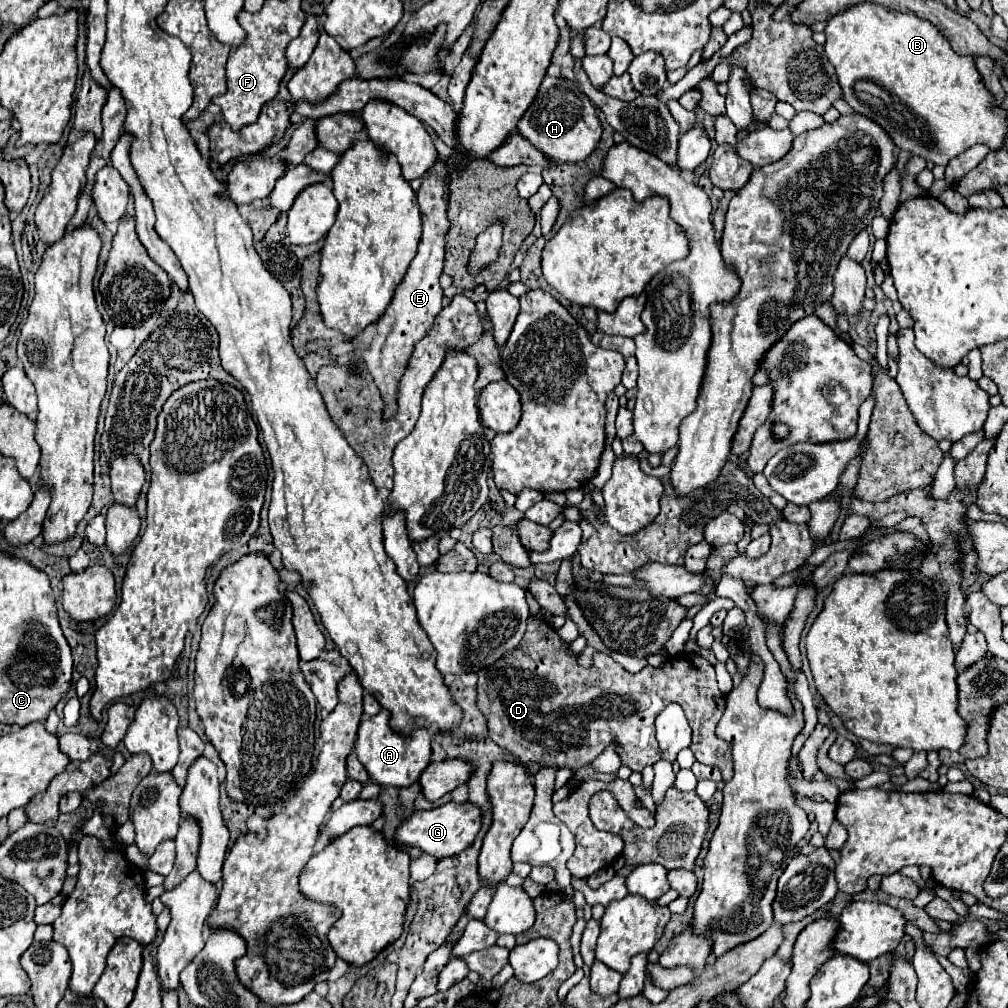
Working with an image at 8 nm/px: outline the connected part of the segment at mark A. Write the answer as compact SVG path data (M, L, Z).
M381 709L377 715L361 721L355 751L363 767L369 771L371 781L383 787L409 787L419 781L423 769L431 763L431 735L427 729L417 729L415 733L405 735L393 731L389 727L389 711Z

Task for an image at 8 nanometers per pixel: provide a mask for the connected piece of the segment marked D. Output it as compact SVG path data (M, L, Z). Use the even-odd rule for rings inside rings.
M529 617L523 641L495 661L491 669L479 671L479 709L483 709L483 715L489 721L491 739L505 751L513 753L521 765L535 763L539 767L571 769L575 773L579 767L591 763L609 745L615 745L615 751L625 767L631 771L643 771L643 767L660 760L660 754L655 754L658 748L655 738L657 715L667 703L679 703L693 729L693 743L689 747L695 759L703 765L719 767L725 783L731 779L731 753L727 753L727 745L715 737L715 725L725 709L725 695L719 691L715 669L705 657L699 653L679 653L669 657L661 667L645 665L635 675L623 671L605 653L593 653L589 669L581 667L577 657L579 655L569 655L569 645L557 635L557 631L545 635L545 623L537 617Z

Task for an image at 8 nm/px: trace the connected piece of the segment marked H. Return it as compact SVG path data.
M545 77L533 103L517 123L517 133L537 147L553 163L577 163L587 159L601 139L601 123L589 97L577 83L557 77Z

